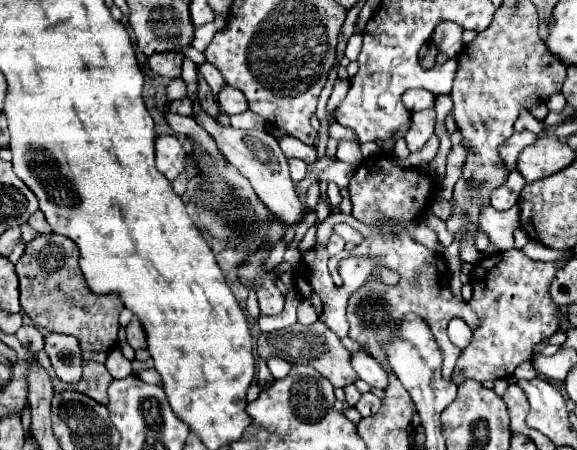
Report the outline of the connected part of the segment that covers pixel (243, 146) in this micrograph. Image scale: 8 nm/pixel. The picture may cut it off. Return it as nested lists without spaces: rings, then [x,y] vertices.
[[[184,58],[182,64],[182,78],[188,82],[188,98],[194,104],[194,112],[192,118],[216,140],[216,144],[220,146],[220,152],[224,152],[224,156],[228,158],[228,162],[232,166],[236,166],[254,186],[254,192],[260,196],[260,200],[286,224],[286,226],[296,226],[302,220],[302,202],[296,194],[296,190],[292,188],[292,178],[290,178],[290,170],[288,170],[288,160],[282,154],[276,138],[264,130],[242,130],[242,128],[234,128],[234,126],[224,126],[220,124],[214,116],[208,116],[202,106],[200,100],[196,96],[196,64],[190,58]]]

